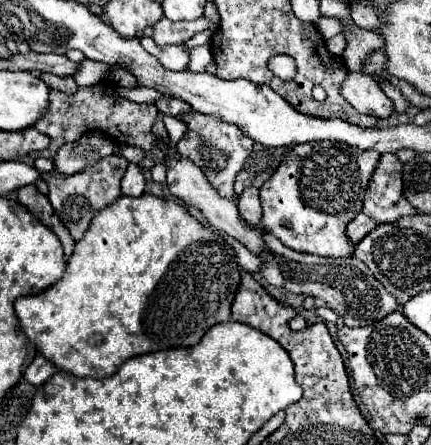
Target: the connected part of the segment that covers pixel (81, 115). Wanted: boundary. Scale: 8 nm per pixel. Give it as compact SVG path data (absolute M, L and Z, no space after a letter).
M113 80L97 82L95 86L79 86L75 94L65 94L61 90L49 92L49 106L47 112L36 123L39 132L47 134L51 139L49 148L37 152L43 158L55 158L55 152L65 142L73 142L85 132L101 130L115 140L115 144L131 144L143 150L161 148L163 142L153 132L153 124L157 120L157 106L155 104L137 104L123 96L117 96L117 84Z

